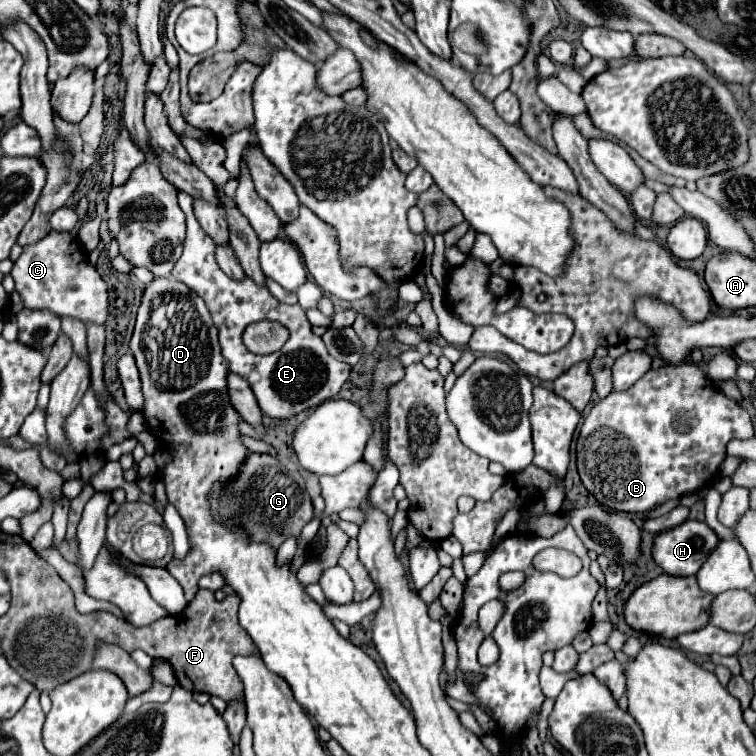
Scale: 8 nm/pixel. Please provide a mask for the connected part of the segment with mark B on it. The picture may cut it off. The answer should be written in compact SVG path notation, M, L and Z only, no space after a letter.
M684 362L684 364L678 364L678 366L662 366L658 370L648 370L630 390L624 390L624 392L610 392L606 398L602 398L600 402L596 402L590 410L590 414L586 416L582 428L580 428L580 438L578 438L578 446L576 446L576 460L578 460L578 472L580 472L580 478L582 478L582 484L586 486L586 490L606 508L612 508L612 510L620 510L620 512L632 512L632 514L642 514L642 512L648 512L660 504L664 504L666 500L672 500L672 498L680 498L684 494L690 494L690 492L698 492L700 488L704 486L712 486L718 478L718 468L722 466L722 460L726 458L726 444L732 440L732 438L738 438L738 440L746 440L746 438L752 438L754 436L754 426L752 426L752 420L750 420L750 414L740 406L738 400L734 398L728 398L720 388L716 388L716 384L702 376L700 368L692 362Z

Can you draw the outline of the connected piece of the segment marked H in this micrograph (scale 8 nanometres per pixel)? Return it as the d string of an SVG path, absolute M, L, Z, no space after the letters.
M686 520L672 530L656 534L652 558L670 576L694 576L716 544L718 536L704 522Z

